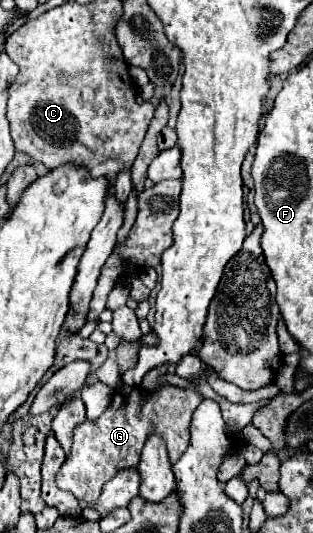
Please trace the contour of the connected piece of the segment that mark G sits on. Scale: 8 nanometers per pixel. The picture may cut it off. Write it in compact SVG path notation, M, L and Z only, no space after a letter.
M121 384L115 390L111 406L103 412L99 420L85 420L77 426L77 430L73 430L71 454L67 454L65 464L57 472L57 486L61 490L67 490L75 494L79 502L93 506L93 502L97 502L97 498L101 496L101 486L109 482L109 478L113 478L123 468L137 466L141 458L141 448L149 432L155 428L167 442L171 462L175 464L183 456L189 446L191 414L199 406L203 396L193 388L183 390L175 386L165 386L159 388L159 392L143 404L143 408L139 408L139 400L139 388L127 388L125 384Z

